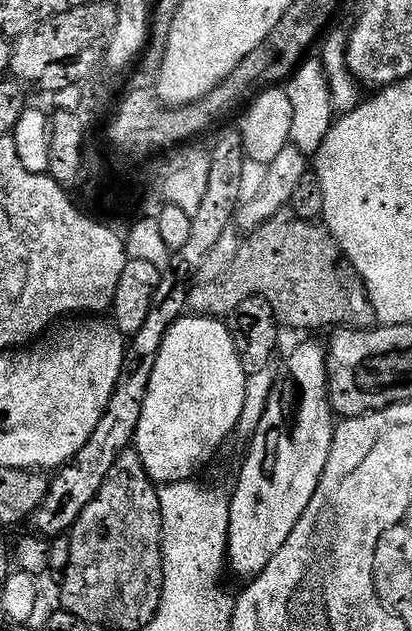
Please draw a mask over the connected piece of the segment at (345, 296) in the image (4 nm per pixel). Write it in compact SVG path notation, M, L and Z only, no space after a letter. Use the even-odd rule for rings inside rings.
M282 211L269 222L263 223L241 241L235 261L215 285L194 284L189 289L188 312L199 317L228 319L243 303L252 297L265 297L275 311L278 322L289 329L327 329L349 326L353 329L372 330L377 316L365 290L365 281L345 257L345 253L324 224L304 221L290 211Z

